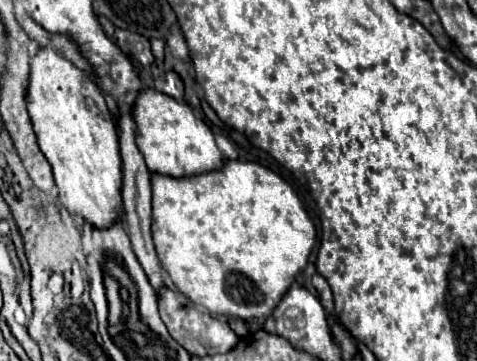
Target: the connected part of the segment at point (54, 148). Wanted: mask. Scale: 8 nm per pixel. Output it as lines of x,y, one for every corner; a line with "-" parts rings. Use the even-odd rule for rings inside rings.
39,47
31,59
29,87
27,87
27,109
37,135
39,149
47,157
55,183
59,187
61,205
71,211
83,215
95,227
109,227
121,211
121,155
119,155
119,135
109,113
107,101
95,81
81,69
77,69
69,59
65,59
59,51
51,47

